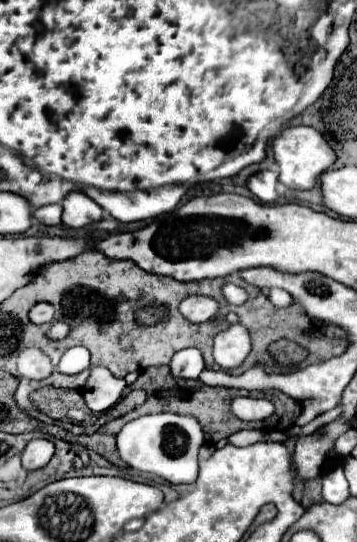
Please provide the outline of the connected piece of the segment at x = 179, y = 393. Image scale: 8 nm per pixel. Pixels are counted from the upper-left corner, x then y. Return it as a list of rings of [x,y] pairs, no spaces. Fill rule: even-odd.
[[[168,366],[146,368],[146,370],[138,376],[134,388],[142,388],[142,390],[146,390],[146,394],[148,394],[146,402],[144,402],[140,408],[136,408],[134,412],[128,412],[128,414],[124,414],[124,416],[120,416],[120,418],[108,422],[103,425],[98,432],[94,432],[92,435],[81,434],[73,436],[71,437],[71,442],[80,444],[84,446],[84,448],[94,450],[94,452],[102,455],[102,449],[100,449],[102,448],[100,446],[103,446],[102,434],[106,434],[106,438],[112,438],[115,442],[118,432],[126,423],[130,422],[130,420],[134,420],[134,418],[138,418],[138,416],[142,416],[142,414],[174,412],[174,414],[186,414],[186,416],[198,418],[198,422],[200,422],[200,426],[202,426],[202,430],[204,430],[206,442],[208,442],[208,444],[216,444],[218,440],[228,438],[228,436],[232,436],[234,432],[242,430],[242,426],[246,426],[246,422],[242,422],[242,420],[240,420],[240,424],[238,424],[238,418],[230,412],[232,400],[238,398],[238,396],[256,396],[256,394],[250,392],[250,390],[238,390],[238,388],[212,388],[212,386],[202,384],[200,380],[174,378],[174,376],[170,374],[170,368],[168,368]]]

